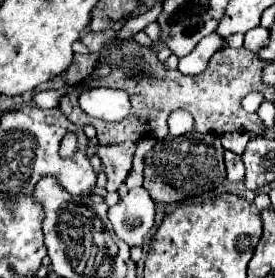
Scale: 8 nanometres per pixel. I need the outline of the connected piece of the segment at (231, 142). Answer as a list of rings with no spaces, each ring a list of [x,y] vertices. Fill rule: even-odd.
[[[233,132],[233,134],[221,134],[221,144],[225,150],[231,150],[235,154],[241,154],[245,150],[245,144],[249,142],[249,134],[245,132]]]

